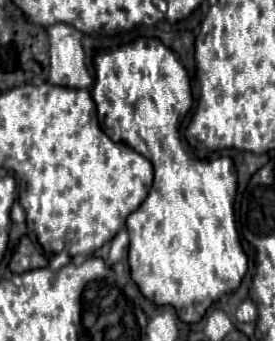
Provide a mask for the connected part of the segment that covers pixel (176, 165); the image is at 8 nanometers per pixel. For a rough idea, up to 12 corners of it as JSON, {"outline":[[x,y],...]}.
{"outline":[[156,38],[96,56],[92,98],[154,184],[132,280],[200,322],[248,258],[230,158],[192,158],[184,66]]}

